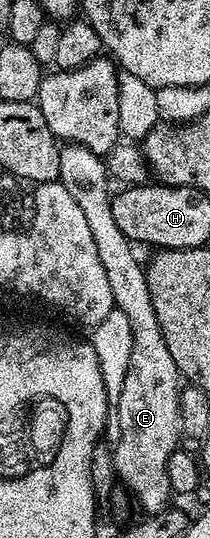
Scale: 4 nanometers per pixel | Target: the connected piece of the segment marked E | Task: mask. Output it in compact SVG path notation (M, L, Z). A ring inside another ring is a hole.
M74 145L60 146L59 160L61 169L57 182L65 185L73 201L77 201L89 230L93 232L97 257L101 257L101 265L105 268L115 307L129 317L129 325L133 329L133 349L129 353L125 385L113 407L114 415L121 421L121 441L117 441L113 455L115 471L128 496L143 513L154 513L164 510L173 499L167 466L169 457L180 446L183 434L183 410L179 404L181 376L177 365L173 365L169 345L165 345L165 337L157 325L157 313L153 309L153 297L149 297L144 264L139 264L132 240L127 239L125 233L117 229L117 221L113 221L113 183L108 176L106 162L97 153Z

